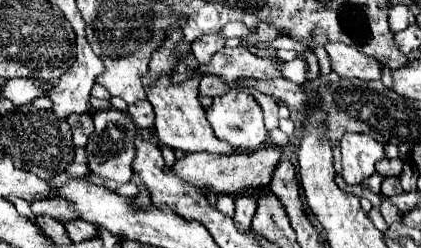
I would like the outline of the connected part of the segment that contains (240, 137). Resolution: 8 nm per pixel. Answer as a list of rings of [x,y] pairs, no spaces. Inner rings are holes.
[[[229,91],[229,95],[215,97],[213,105],[207,109],[207,121],[211,123],[211,129],[217,135],[217,139],[227,141],[233,149],[255,151],[267,139],[267,131],[263,127],[261,107],[257,105],[257,101],[251,95],[245,95],[241,91]]]

